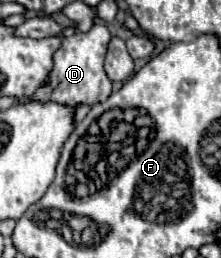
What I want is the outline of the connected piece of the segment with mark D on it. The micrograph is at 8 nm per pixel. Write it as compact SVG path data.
M94 25L88 33L76 33L72 37L66 37L62 47L54 53L54 69L48 81L36 91L32 99L58 101L72 107L106 101L112 93L112 81L104 71L104 55L106 55L108 41L110 41L110 31L106 29L106 25Z

